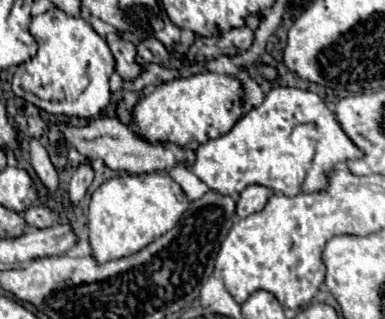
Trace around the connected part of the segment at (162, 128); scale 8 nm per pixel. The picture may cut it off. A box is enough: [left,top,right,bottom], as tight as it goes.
[134,72,242,150]

